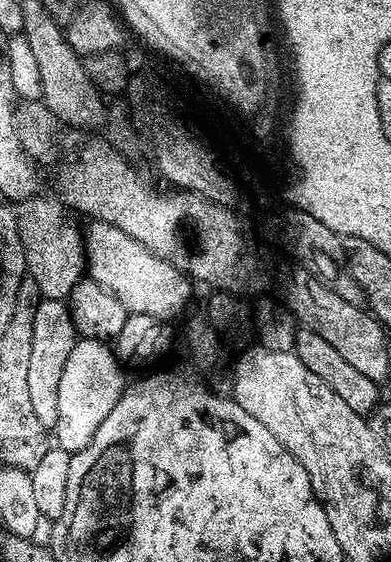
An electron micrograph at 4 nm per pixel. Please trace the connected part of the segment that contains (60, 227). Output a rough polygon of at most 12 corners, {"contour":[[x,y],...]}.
{"contour":[[56,198],[16,219],[40,294],[66,300],[85,273],[82,232]]}

